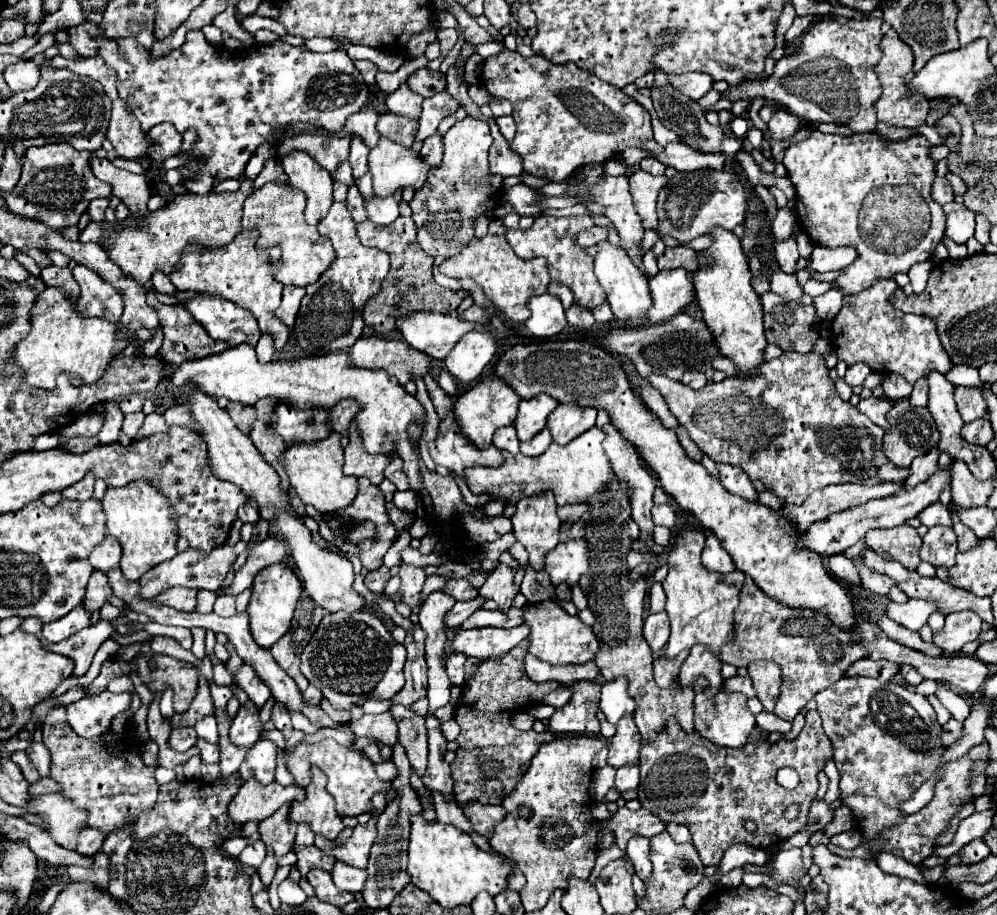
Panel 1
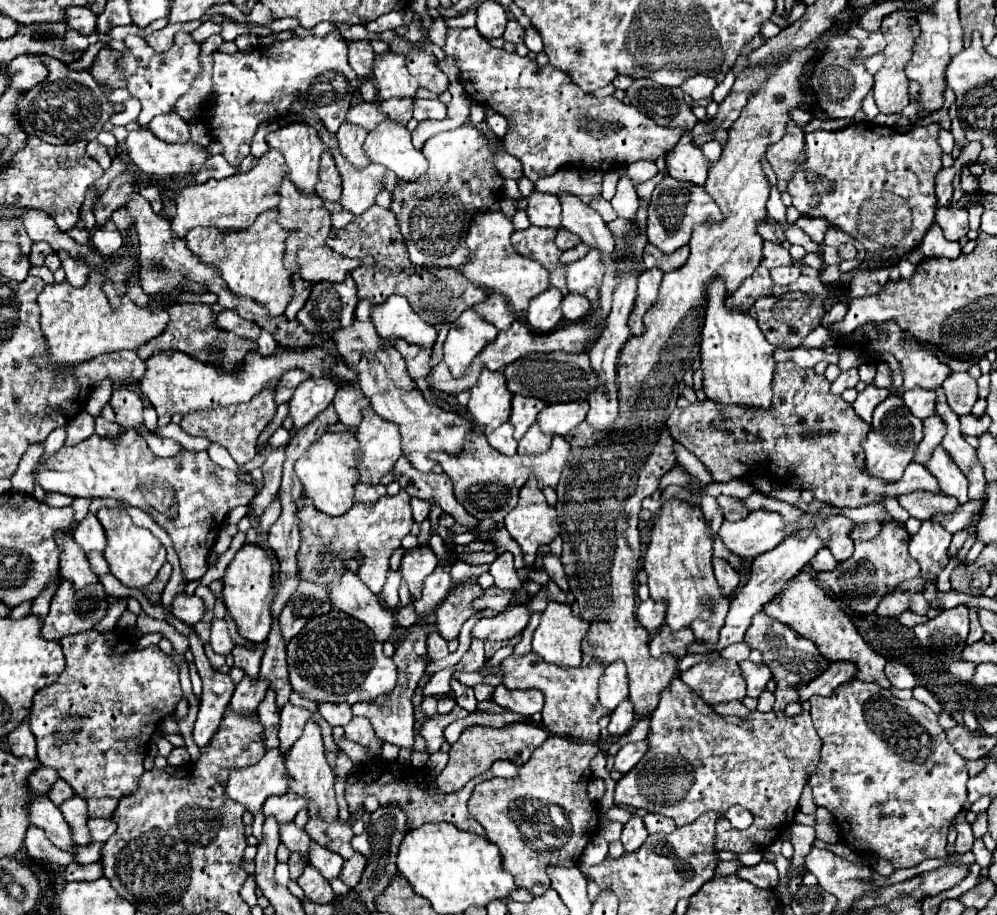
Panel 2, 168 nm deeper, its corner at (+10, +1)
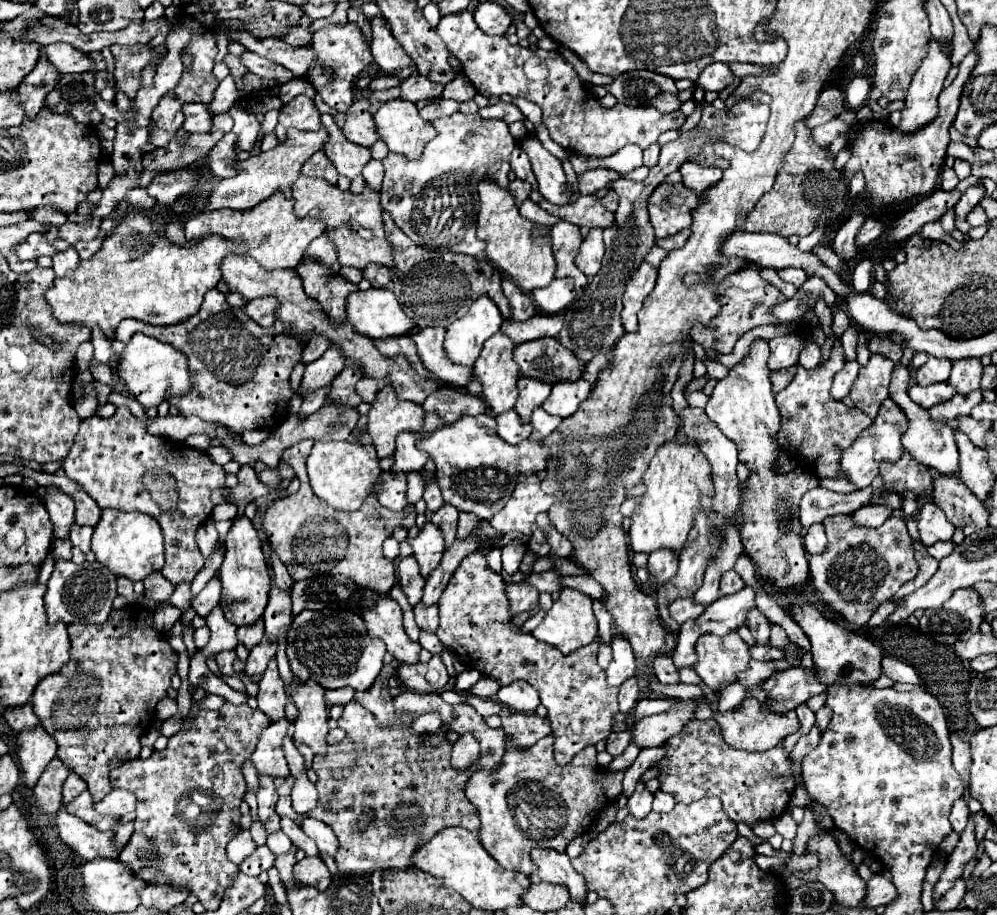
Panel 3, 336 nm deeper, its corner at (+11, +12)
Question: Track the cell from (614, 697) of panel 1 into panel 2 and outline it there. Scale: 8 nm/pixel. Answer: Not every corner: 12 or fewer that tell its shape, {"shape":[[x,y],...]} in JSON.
{"shape":[[613,662],[599,680],[599,702],[615,710],[629,696],[625,664]]}

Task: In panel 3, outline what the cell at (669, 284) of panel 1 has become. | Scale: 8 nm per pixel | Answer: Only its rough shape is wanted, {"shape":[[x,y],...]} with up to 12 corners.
{"shape":[[642,263],[626,283],[622,325],[638,331],[636,313],[654,289],[658,271]]}

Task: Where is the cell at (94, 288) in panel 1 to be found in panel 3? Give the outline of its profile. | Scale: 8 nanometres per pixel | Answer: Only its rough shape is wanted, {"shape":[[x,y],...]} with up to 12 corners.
{"shape":[[98,217],[88,223],[66,221],[60,237],[70,245],[94,239],[100,231]]}

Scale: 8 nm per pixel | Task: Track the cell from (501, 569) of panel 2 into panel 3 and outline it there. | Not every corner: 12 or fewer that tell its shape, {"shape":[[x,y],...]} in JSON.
{"shape":[[524,543],[502,547],[504,571],[516,573],[526,553]]}

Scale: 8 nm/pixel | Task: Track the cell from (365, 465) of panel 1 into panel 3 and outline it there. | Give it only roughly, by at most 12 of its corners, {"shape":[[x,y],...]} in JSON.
{"shape":[[388,385],[368,413],[378,457],[394,455],[398,433],[420,433],[424,409]]}

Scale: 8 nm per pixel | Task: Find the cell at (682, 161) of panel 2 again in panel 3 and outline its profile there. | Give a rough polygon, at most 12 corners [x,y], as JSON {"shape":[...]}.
{"shape":[[690,163],[680,167],[684,185],[700,199],[722,179],[720,169]]}

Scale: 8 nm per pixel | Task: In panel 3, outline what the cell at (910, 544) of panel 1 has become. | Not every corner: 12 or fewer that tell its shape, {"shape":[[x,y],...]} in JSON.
{"shape":[[898,517],[824,519],[810,557],[820,601],[864,627],[918,573]]}

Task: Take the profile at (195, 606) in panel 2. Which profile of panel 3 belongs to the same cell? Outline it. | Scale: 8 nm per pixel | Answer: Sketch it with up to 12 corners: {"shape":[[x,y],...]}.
{"shape":[[212,577],[192,599],[192,607],[206,617],[220,603],[220,581]]}

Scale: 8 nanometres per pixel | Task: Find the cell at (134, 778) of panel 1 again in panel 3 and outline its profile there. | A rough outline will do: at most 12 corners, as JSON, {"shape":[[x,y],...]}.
{"shape":[[140,603],[72,623],[32,705],[94,801],[178,655]]}

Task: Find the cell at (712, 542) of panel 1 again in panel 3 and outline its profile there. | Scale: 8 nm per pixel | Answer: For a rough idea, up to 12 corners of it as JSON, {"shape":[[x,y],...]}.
{"shape":[[728,571],[720,581],[720,597],[744,589],[736,571]]}

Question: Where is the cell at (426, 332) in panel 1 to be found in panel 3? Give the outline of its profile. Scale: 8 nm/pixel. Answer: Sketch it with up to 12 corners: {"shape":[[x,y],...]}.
{"shape":[[388,289],[348,295],[354,331],[372,339],[414,327]]}

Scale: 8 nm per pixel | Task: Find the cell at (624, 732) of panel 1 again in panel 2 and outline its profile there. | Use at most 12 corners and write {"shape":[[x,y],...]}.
{"shape":[[621,702],[611,712],[607,730],[613,738],[625,736],[635,724],[633,704]]}

